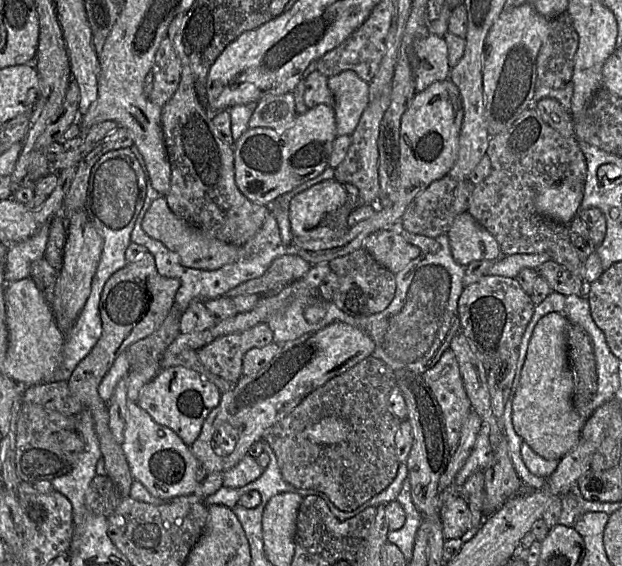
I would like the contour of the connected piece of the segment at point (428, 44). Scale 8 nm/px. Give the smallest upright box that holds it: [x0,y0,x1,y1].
[415,33,449,92]

